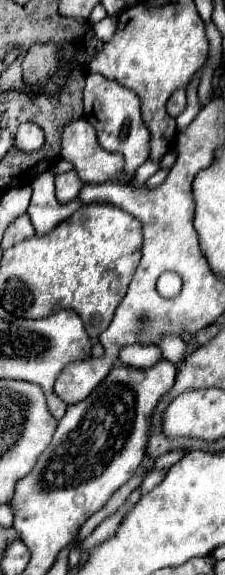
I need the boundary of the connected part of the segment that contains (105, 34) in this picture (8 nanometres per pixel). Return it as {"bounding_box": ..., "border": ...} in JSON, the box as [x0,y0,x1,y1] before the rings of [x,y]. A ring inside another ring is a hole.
{"bounding_box":[94,17,116,43],"border":[[[106,17],[106,19],[102,19],[100,23],[94,25],[94,35],[102,43],[108,43],[114,35],[114,29],[116,29],[116,17]]]}

